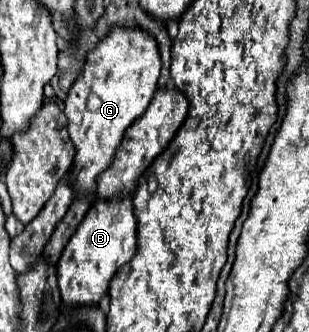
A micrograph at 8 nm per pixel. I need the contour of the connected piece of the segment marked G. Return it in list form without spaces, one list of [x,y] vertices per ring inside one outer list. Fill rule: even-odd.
[[[113,26],[97,46],[87,52],[83,70],[65,100],[69,136],[77,148],[75,160],[81,164],[81,172],[77,172],[77,192],[81,192],[81,188],[97,190],[97,172],[103,172],[109,160],[113,160],[113,152],[125,128],[147,110],[157,90],[159,74],[159,44],[155,36],[143,28]]]

